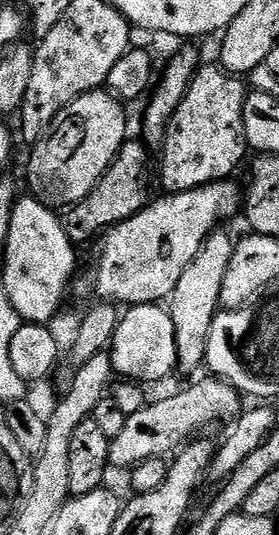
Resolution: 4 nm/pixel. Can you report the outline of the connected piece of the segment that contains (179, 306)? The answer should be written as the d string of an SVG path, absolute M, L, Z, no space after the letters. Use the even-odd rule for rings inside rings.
M222 229L211 231L200 253L196 253L192 265L184 269L180 282L169 297L168 310L176 333L176 353L178 354L178 367L181 370L194 371L206 362L208 329L212 329L214 316L220 310L220 289L224 285L224 273L228 273L234 244L235 240L229 239Z

